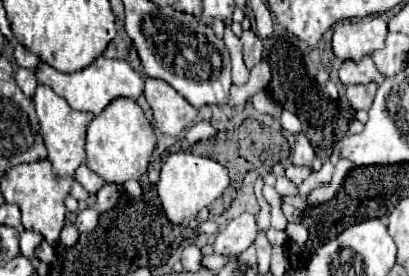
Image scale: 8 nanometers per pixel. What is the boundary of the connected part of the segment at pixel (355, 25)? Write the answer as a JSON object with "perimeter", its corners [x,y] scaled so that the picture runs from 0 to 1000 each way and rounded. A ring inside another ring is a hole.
{"perimeter":[[[932,58],[829,72],[814,94],[812,181],[829,217],[883,217],[941,167],[946,87]]]}

